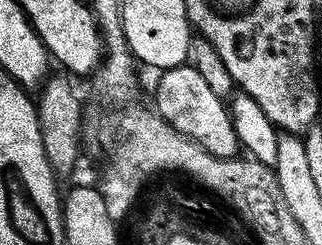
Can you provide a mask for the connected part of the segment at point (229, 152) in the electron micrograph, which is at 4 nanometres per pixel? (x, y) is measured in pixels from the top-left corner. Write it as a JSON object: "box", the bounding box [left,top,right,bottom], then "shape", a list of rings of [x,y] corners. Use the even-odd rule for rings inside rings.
{"box":[153,63,241,158],"shape":[[[187,63],[178,64],[176,68],[166,69],[160,76],[163,77],[155,84],[153,108],[166,124],[217,158],[229,158],[240,151],[241,145],[228,105],[224,99],[213,94],[197,70]]]}

